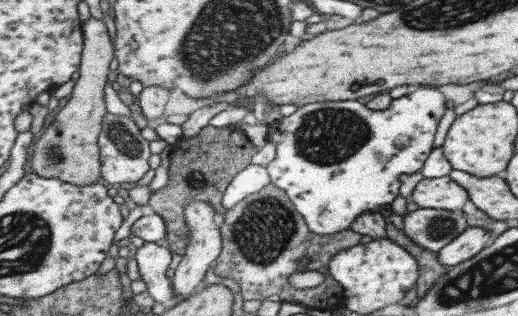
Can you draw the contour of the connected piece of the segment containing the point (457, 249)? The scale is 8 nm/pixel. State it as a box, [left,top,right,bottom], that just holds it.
[436,226,491,267]

